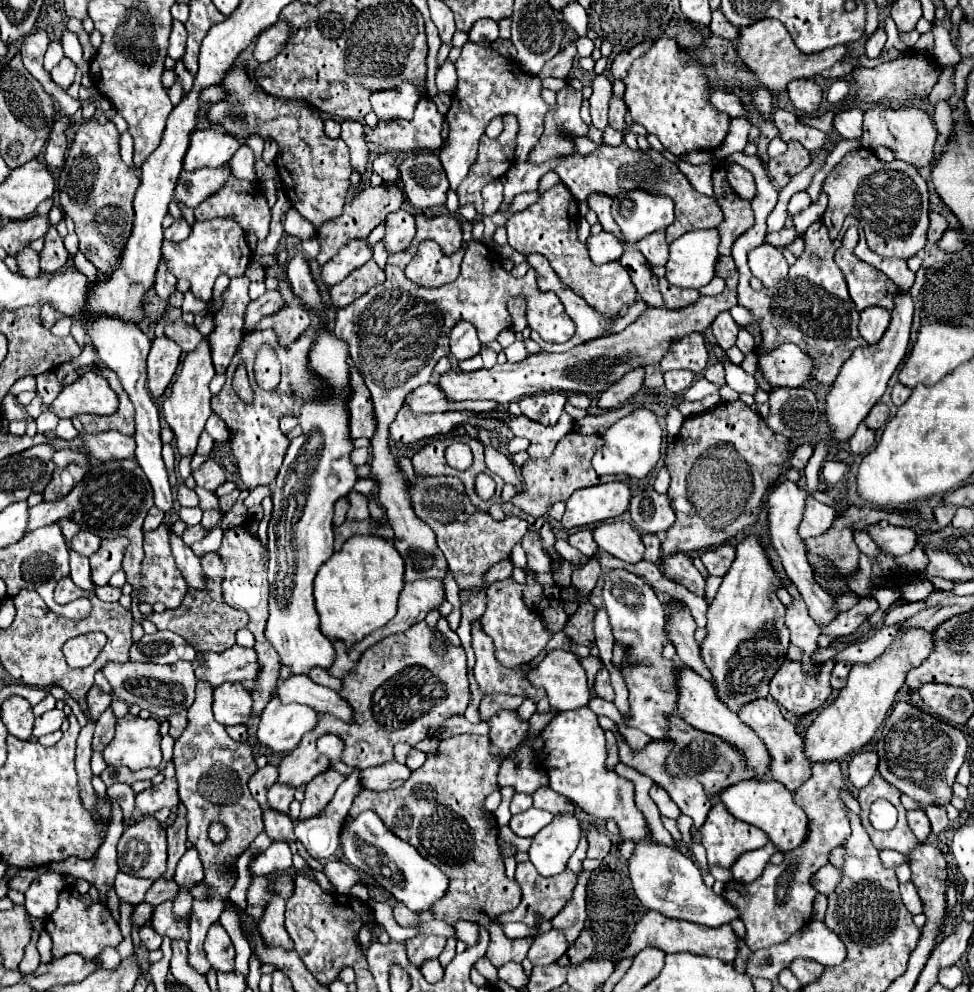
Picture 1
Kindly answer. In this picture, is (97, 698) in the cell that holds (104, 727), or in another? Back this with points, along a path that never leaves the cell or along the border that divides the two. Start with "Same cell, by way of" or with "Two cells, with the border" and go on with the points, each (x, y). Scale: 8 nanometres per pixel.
Two cells, with the border (95, 722), (102, 716), (102, 713), (105, 713), (105, 710), (110, 706)

